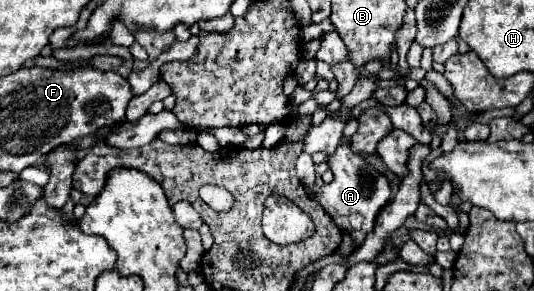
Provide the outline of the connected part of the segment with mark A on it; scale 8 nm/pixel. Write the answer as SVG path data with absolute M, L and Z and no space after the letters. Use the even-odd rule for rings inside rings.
M348 144L338 146L338 152L328 158L328 166L334 172L334 180L320 187L314 185L313 191L309 191L308 195L330 214L330 218L342 232L352 236L352 242L354 242L352 250L356 250L362 246L364 238L374 230L374 222L380 210L390 202L390 186L388 186L388 180L380 176L370 164L366 164L362 156L354 156ZM354 218L360 218L362 222L358 230L356 230L356 224L352 222Z

